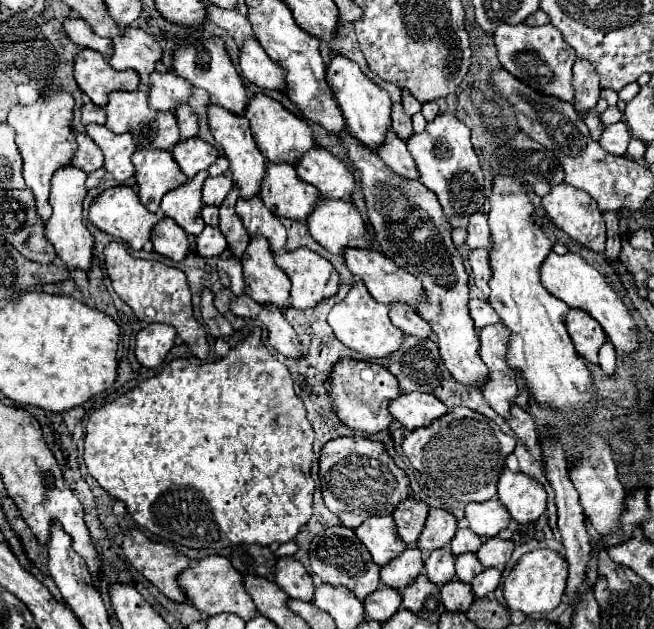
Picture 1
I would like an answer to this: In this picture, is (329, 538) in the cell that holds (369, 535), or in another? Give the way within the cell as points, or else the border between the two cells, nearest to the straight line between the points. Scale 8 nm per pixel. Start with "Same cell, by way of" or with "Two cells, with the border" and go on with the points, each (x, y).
Two cells, with the border (354, 529), (360, 541), (370, 551), (372, 559), (375, 559), (375, 562), (381, 568)

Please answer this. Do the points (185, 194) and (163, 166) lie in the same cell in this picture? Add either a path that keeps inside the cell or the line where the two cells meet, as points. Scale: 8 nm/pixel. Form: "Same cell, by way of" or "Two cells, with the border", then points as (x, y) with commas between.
Two cells, with the border (160, 213), (159, 208), (164, 195), (186, 183), (189, 178)

